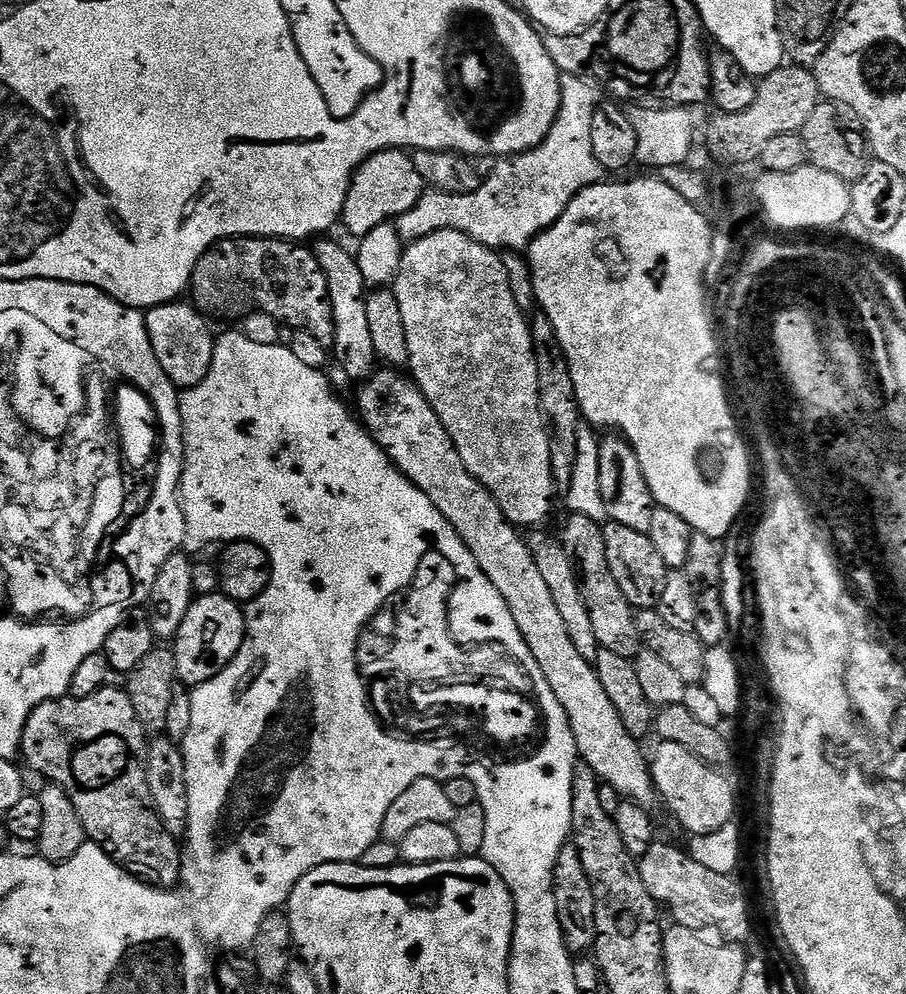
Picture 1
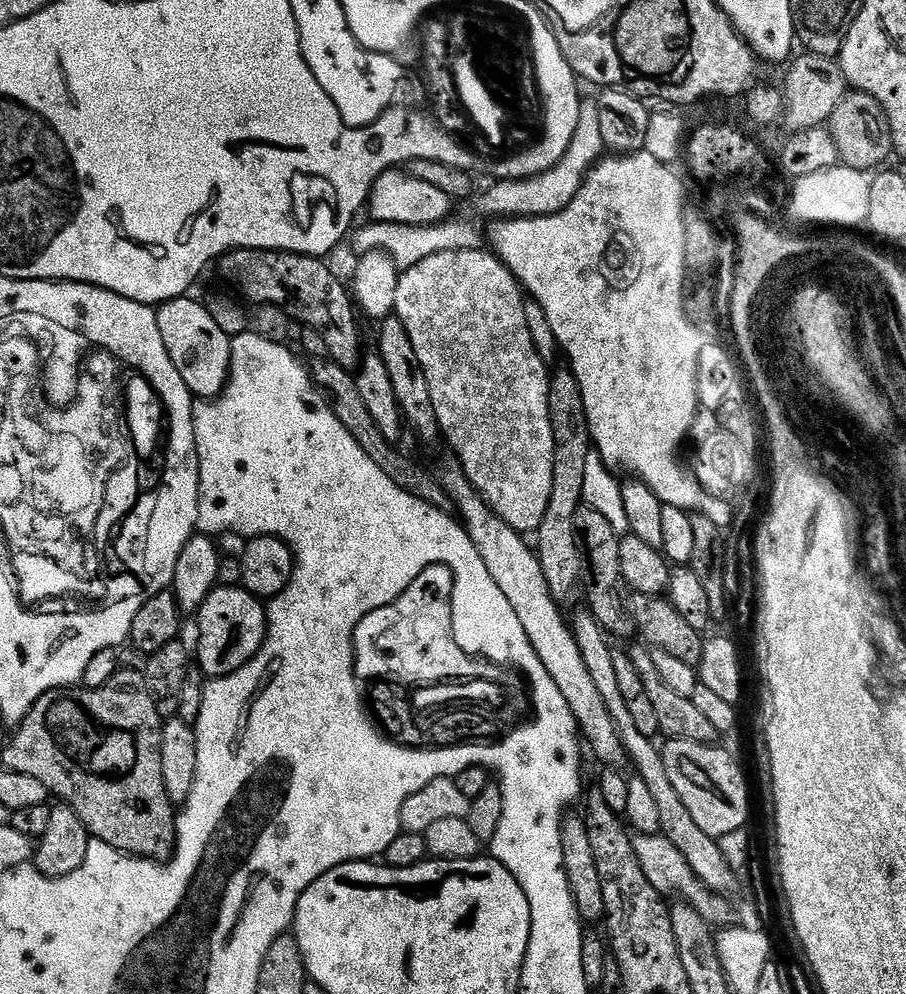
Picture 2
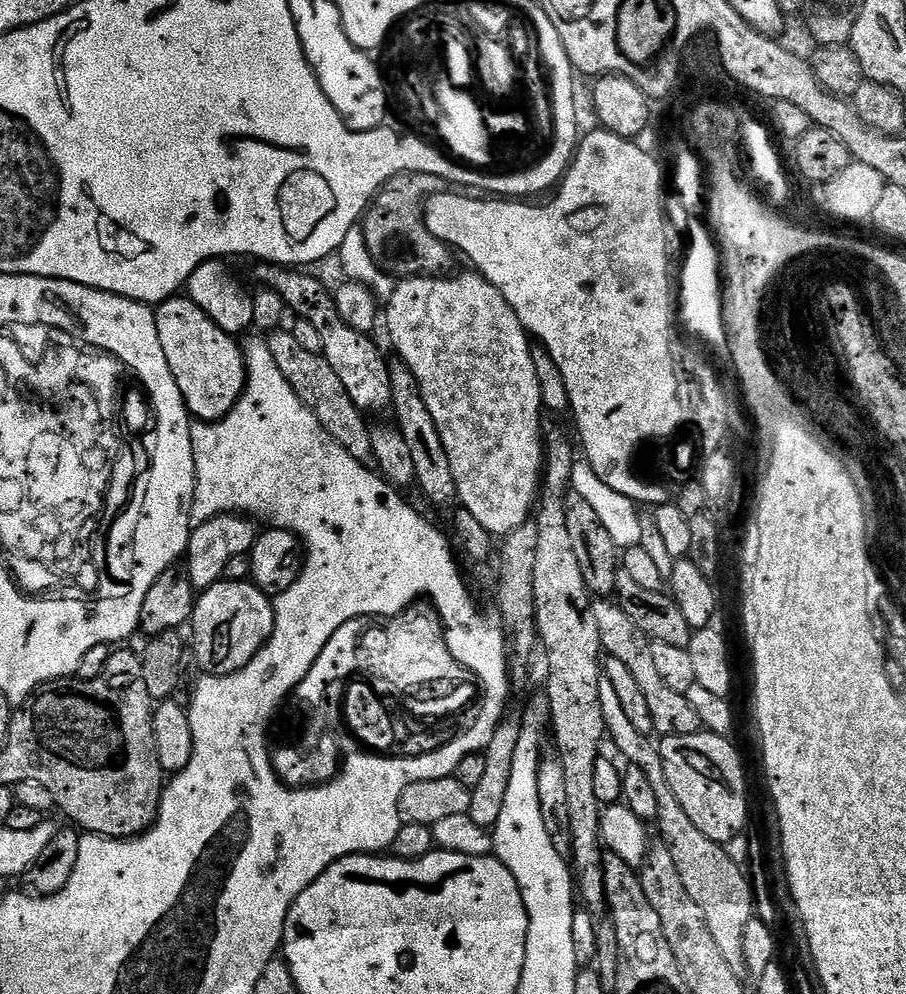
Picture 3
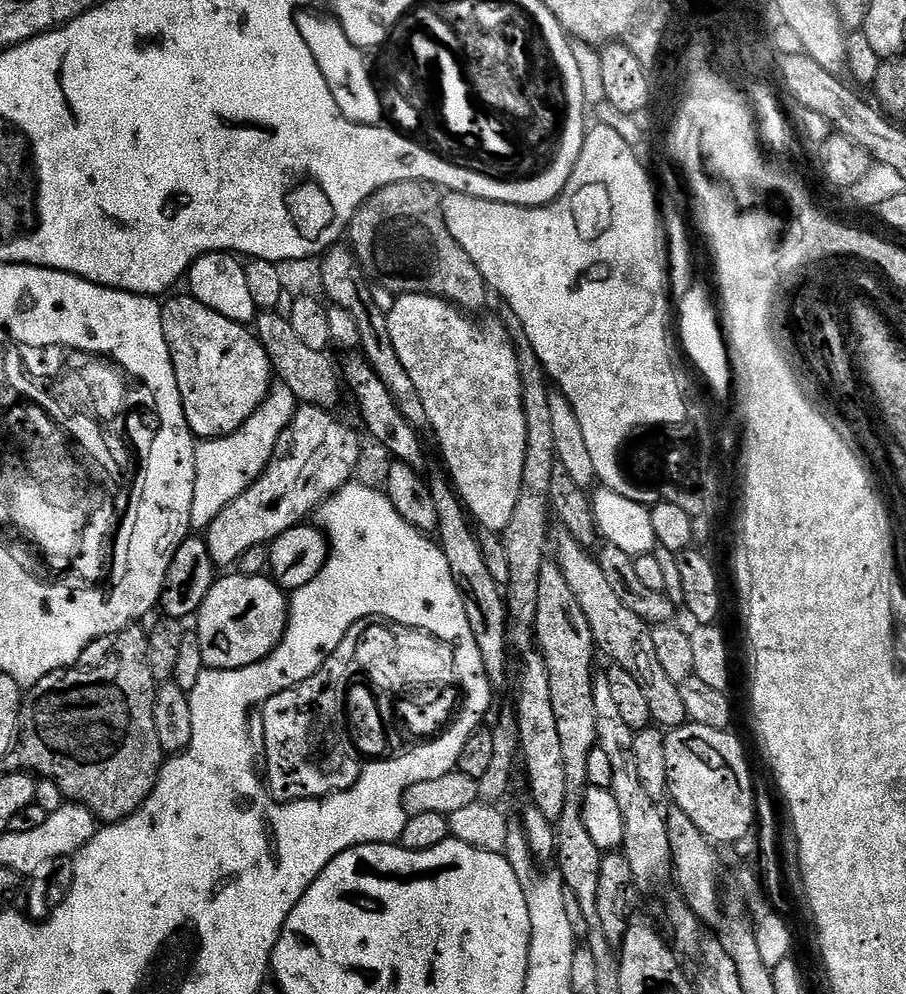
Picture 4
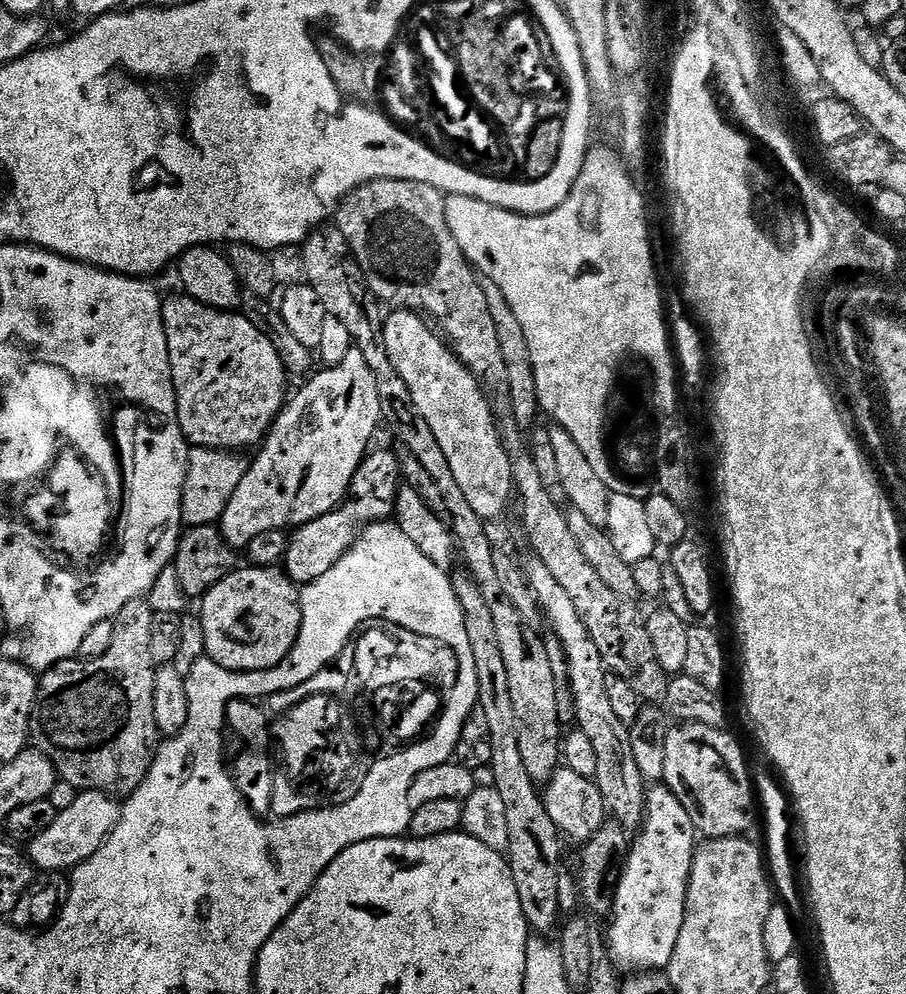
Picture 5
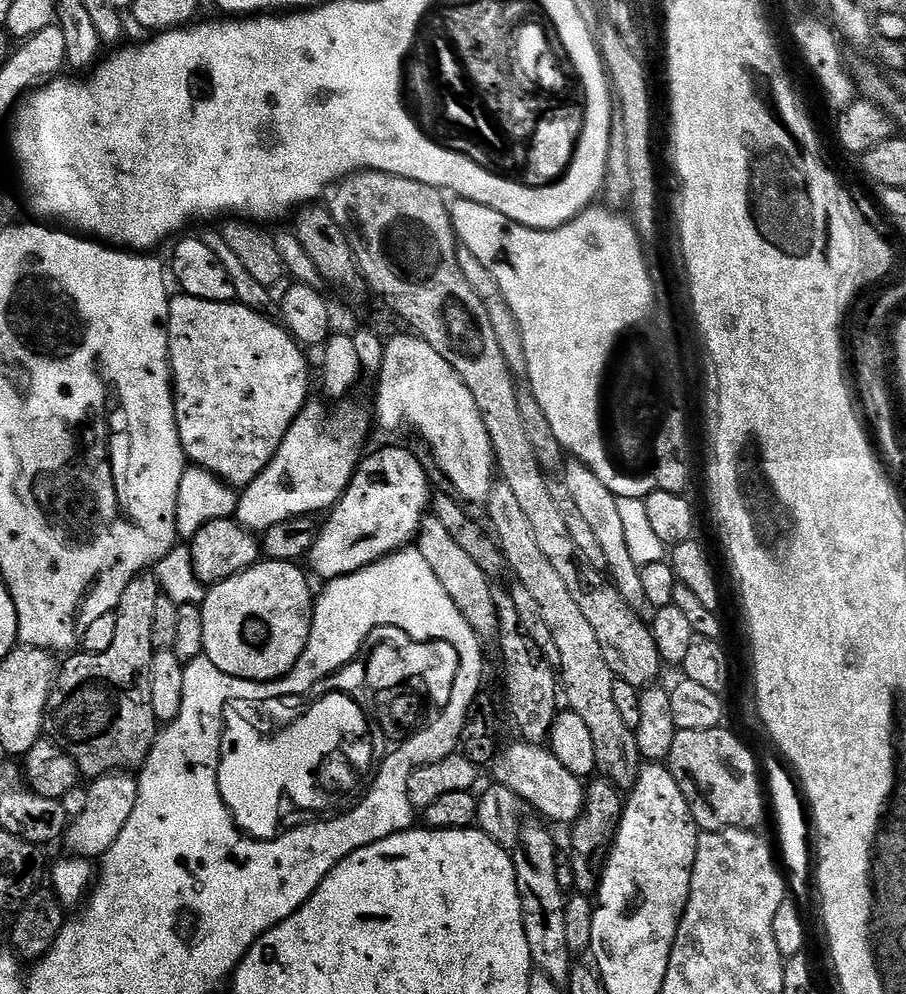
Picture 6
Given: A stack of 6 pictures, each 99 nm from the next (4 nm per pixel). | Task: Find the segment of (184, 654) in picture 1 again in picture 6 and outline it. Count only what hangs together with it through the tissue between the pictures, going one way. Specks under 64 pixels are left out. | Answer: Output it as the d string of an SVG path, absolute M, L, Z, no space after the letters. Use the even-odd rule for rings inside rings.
M265 559L253 568L247 568L242 574L226 578L207 589L202 605L205 622L203 655L214 662L218 670L234 678L267 684L269 680L281 680L300 661L302 654L308 649L308 640L312 637L314 613L314 591L312 592L312 584L308 581L309 573L304 573L300 567L299 563L290 560Z

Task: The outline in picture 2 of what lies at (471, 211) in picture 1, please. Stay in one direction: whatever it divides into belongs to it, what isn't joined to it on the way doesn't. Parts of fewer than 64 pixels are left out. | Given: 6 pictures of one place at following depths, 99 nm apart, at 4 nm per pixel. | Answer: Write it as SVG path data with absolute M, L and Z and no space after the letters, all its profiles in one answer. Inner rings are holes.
M585 101L580 108L578 128L566 154L551 170L528 180L502 180L493 183L476 202L476 210L488 220L520 219L526 216L549 216L569 205L591 171L592 165L603 155L604 143L596 125L596 105ZM447 220L430 227L410 227L405 224L368 223L360 229L357 227L351 235L352 249L359 256L374 251L386 251L395 262L399 271L408 270L418 262L444 251L479 250L483 247L484 238L470 222Z

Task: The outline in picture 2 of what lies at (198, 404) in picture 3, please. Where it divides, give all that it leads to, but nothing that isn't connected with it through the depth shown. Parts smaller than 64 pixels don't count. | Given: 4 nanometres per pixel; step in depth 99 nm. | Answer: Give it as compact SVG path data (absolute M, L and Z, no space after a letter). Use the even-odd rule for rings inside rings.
M188 299L167 300L155 309L154 314L158 318L158 331L162 333L166 354L170 354L170 362L174 362L178 374L182 374L182 382L186 382L193 397L207 402L215 400L228 384L232 342L203 303Z

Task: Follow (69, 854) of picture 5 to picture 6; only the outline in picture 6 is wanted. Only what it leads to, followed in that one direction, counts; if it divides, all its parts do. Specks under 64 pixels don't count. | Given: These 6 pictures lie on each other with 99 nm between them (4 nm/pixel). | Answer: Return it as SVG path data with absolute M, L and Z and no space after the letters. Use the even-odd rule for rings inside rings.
M127 771L95 777L88 788L89 802L86 811L68 825L67 851L85 858L103 857L110 850L110 846L118 842L118 834L122 834L126 822L130 822L130 814L134 814L134 806L138 802L139 790L137 777Z

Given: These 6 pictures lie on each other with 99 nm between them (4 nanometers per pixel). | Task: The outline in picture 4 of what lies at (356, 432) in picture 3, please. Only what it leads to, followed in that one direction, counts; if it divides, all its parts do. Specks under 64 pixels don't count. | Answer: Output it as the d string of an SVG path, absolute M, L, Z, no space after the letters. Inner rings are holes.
M276 310L261 311L254 321L254 331L272 359L272 371L279 383L287 386L301 405L315 404L318 408L335 409L335 404L340 400L340 388L342 392L342 380L328 352L310 350L310 346L306 346L306 342L294 334L294 326L290 326L287 315Z

